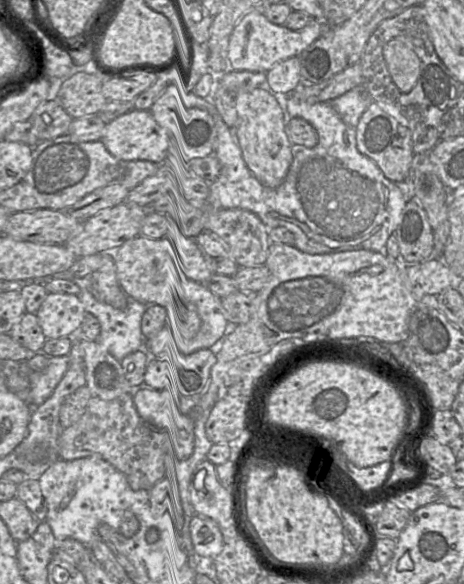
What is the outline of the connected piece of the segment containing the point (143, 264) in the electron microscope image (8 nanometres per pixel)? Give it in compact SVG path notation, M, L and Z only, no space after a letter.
M136 236L125 241L111 256L118 283L130 300L136 300L146 307L158 305L165 308L166 326L170 327L182 354L189 355L201 349L210 349L217 354L223 336L237 325L227 321L220 297L212 293L205 283L195 282L185 276L169 239Z

